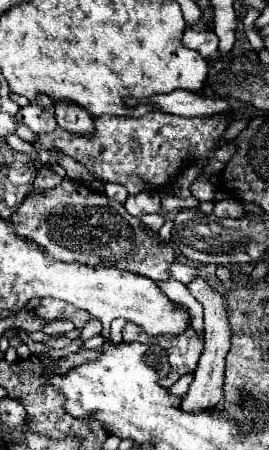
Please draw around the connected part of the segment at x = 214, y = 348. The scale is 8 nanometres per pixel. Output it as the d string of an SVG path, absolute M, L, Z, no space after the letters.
M196 278L188 284L190 294L204 306L204 352L200 356L198 368L194 372L194 382L190 384L188 394L182 400L186 412L198 412L202 408L212 408L222 400L222 382L224 382L224 358L230 350L232 330L228 328L228 306L220 292L216 292L206 280Z

